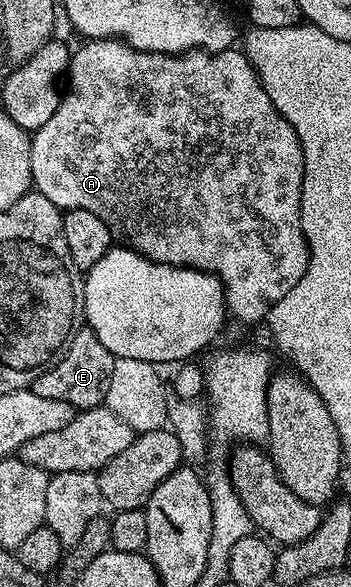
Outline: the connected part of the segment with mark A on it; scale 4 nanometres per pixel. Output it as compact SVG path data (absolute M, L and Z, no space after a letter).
M111 37L88 39L80 50L73 52L66 74L66 88L60 98L58 111L40 129L31 134L30 167L35 192L46 195L61 211L81 209L90 211L106 223L113 238L148 260L170 266L184 266L212 273L224 287L227 312L240 321L260 321L302 279L308 266L308 244L300 230L300 196L304 178L304 156L298 135L281 113L276 111L270 95L262 87L254 67L239 48L221 53L193 51L173 55L170 53L143 53L132 49L125 41Z

